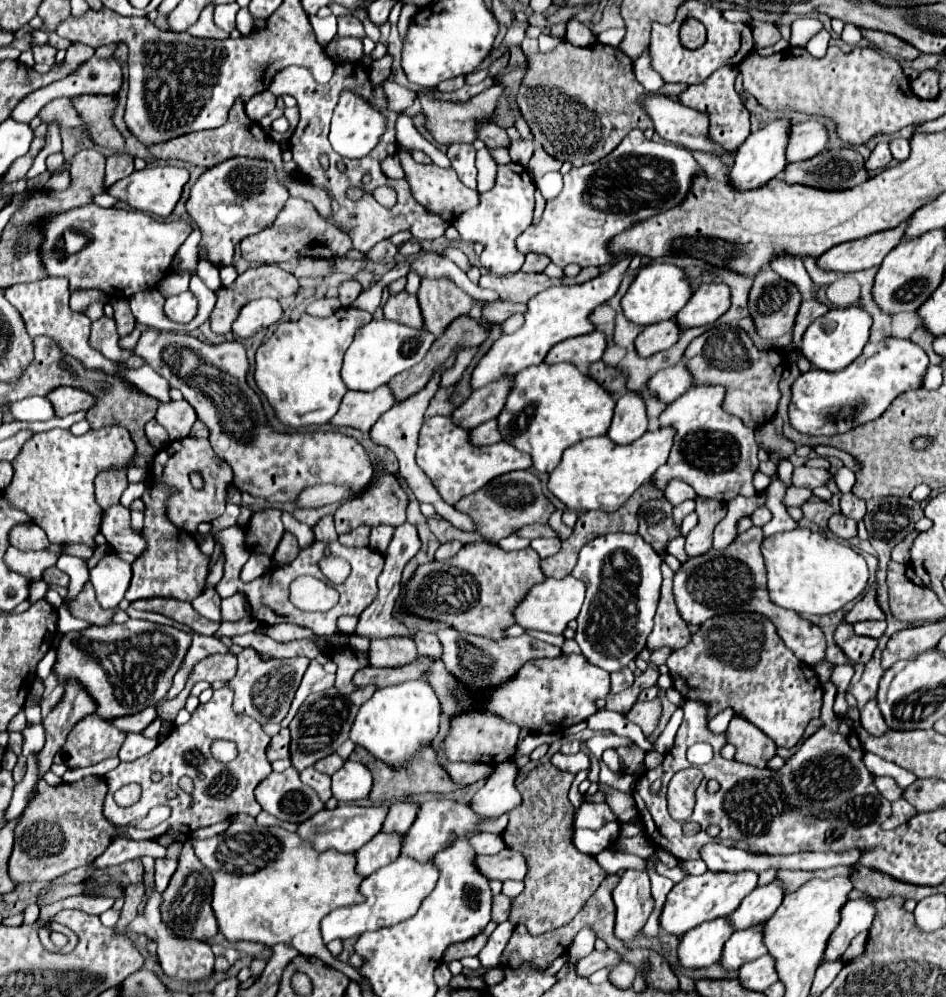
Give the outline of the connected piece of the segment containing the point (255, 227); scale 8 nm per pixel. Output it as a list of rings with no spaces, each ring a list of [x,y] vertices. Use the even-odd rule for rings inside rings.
[[[231,157],[211,169],[207,169],[197,183],[191,187],[187,211],[201,229],[201,245],[207,247],[209,259],[217,265],[231,265],[235,245],[243,237],[255,235],[273,225],[279,211],[285,207],[289,191],[277,177],[277,169],[267,159],[257,157]],[[231,181],[239,181],[239,191],[233,189]]]

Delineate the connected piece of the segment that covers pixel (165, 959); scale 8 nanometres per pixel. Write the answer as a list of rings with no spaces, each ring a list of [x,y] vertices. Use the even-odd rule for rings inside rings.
[[[145,885],[145,895],[147,895],[145,909],[129,925],[129,931],[141,931],[143,935],[147,935],[149,939],[153,939],[157,943],[159,963],[161,963],[167,977],[173,977],[173,979],[179,979],[179,981],[197,981],[197,979],[209,977],[213,973],[213,961],[215,961],[211,947],[205,941],[175,935],[173,929],[169,929],[167,923],[161,919],[161,899],[163,899],[161,893],[155,887]]]

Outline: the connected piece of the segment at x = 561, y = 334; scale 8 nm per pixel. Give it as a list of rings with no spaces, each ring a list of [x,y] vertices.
[[[623,257],[623,259],[615,261],[607,271],[603,271],[599,277],[595,277],[587,283],[569,285],[569,287],[567,285],[549,287],[543,293],[539,293],[537,297],[533,297],[533,301],[529,301],[529,311],[525,313],[525,325],[521,329],[517,329],[515,333],[503,335],[501,339],[497,339],[493,343],[493,347],[489,349],[489,353],[475,367],[473,377],[471,377],[473,389],[485,387],[487,383],[497,381],[497,377],[503,377],[503,375],[515,375],[529,365],[539,365],[545,359],[545,355],[549,353],[549,349],[553,345],[557,345],[559,341],[595,331],[595,325],[591,323],[589,315],[593,313],[595,307],[607,303],[617,293],[621,279],[627,271],[629,259],[631,257]]]

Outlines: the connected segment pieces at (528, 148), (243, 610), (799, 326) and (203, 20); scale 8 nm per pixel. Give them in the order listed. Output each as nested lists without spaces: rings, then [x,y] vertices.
[[[513,141],[511,147],[509,147],[509,155],[512,162],[527,167],[529,159],[534,152],[534,141]]]
[[[242,595],[221,600],[221,621],[239,621],[243,617],[249,617],[249,607]]]
[[[809,299],[809,301],[803,301],[801,303],[801,309],[797,313],[797,323],[795,323],[795,329],[793,329],[793,343],[795,347],[801,345],[801,337],[805,333],[805,329],[821,315],[825,315],[829,311],[827,305],[823,305],[821,301],[817,299]]]
[[[205,7],[201,17],[197,19],[195,25],[191,25],[187,29],[187,33],[191,33],[193,37],[207,37],[207,39],[227,39],[229,33],[221,31],[215,23],[213,23],[213,7]]]

